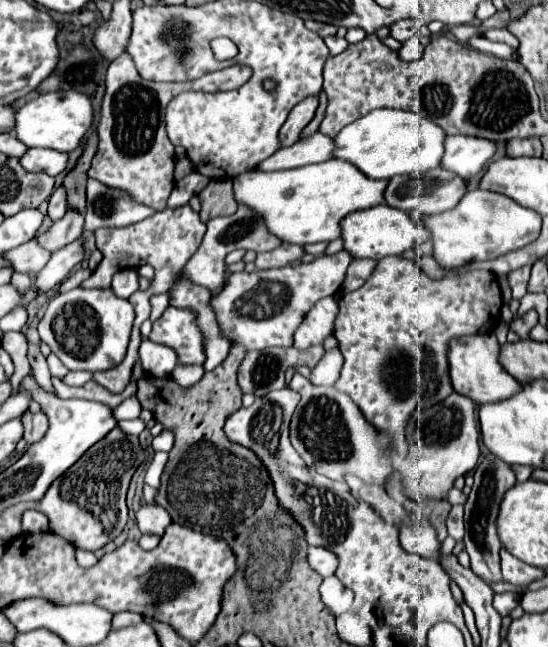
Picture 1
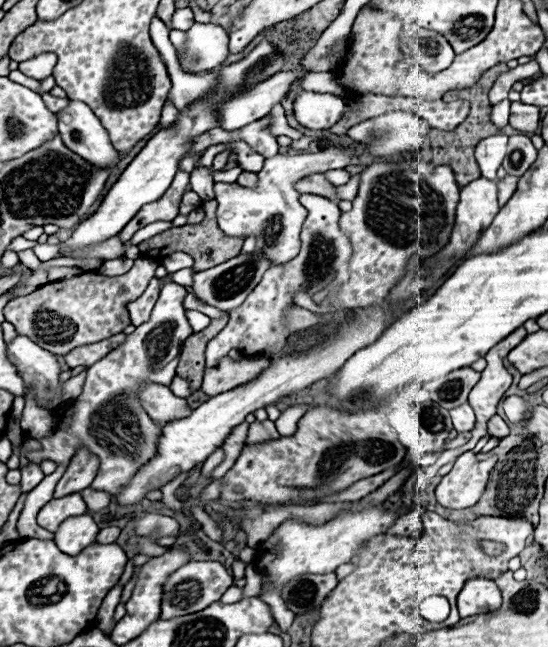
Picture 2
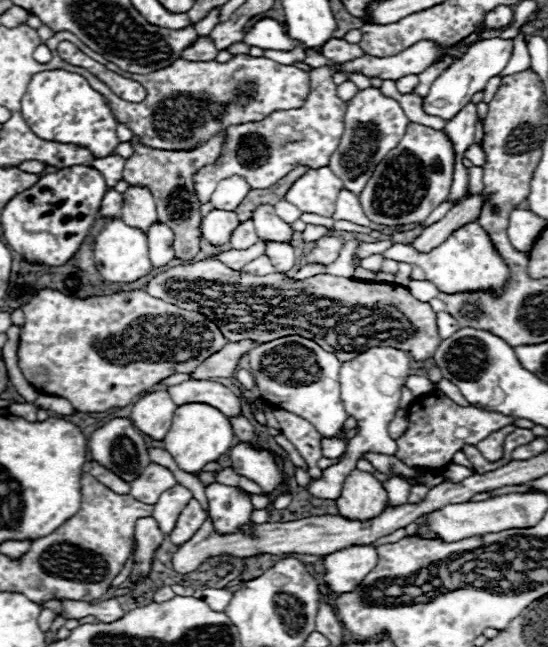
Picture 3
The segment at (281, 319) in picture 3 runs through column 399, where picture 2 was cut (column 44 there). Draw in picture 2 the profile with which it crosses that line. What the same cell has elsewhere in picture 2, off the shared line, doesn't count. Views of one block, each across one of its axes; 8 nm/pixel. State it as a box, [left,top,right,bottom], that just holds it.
[4,258,160,356]

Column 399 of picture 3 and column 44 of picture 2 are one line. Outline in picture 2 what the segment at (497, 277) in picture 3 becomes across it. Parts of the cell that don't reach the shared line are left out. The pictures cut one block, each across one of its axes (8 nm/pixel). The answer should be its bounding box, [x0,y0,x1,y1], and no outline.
[32,244,62,262]

